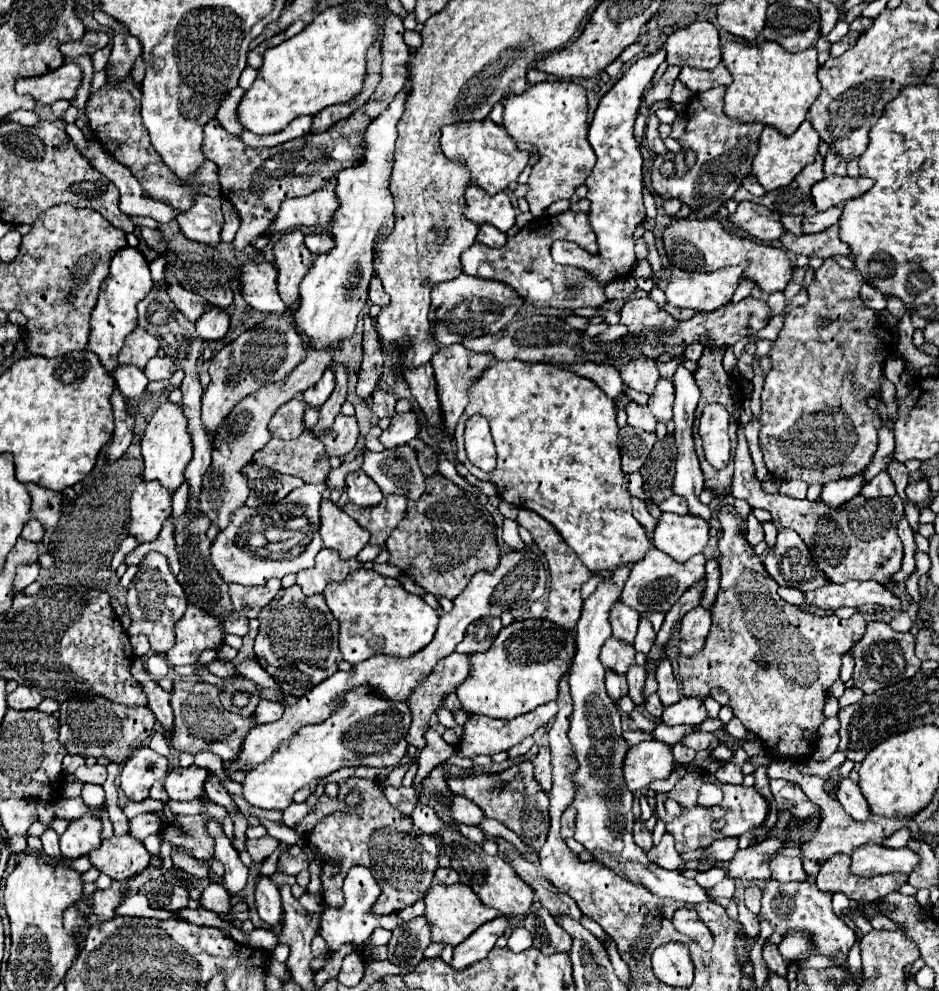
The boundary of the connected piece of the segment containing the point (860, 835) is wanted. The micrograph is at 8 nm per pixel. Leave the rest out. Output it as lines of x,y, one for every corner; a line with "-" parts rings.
774,760
774,762
768,764
768,770
766,770
766,772
768,772
770,778
784,778
784,780
796,782
796,786
800,786
800,788
806,792
806,796
808,796
812,802
816,802
816,804
820,806
820,810
822,810
822,820
824,820
824,822
820,822
820,826
818,826
818,830
816,830
816,836
810,838
810,840
806,840
806,842
800,846
802,856
808,858
808,860
824,862
824,860
832,858
834,854
848,854
848,856
850,856
850,854
854,852
854,848
858,848
858,846
862,846
862,844
868,844
868,842
882,844
882,840
886,840
892,832
904,828
904,826
910,822
910,818
904,818
904,820
898,822
898,820
894,820
894,818
882,818
882,816
870,816
866,822
856,822
854,818
850,818
850,816
844,812
844,808
840,806
840,802
838,802
836,798
832,798
832,796
828,796
828,794
824,792
824,780
822,780
820,776
802,774
802,772
798,770
798,766
796,766
794,762
790,762
790,760

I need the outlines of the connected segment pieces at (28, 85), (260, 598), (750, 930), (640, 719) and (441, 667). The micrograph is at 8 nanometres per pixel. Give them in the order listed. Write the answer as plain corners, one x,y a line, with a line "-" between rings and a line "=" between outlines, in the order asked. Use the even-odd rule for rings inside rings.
62,64
52,74
16,82
18,94
30,94
40,104
54,104
56,100
72,102
82,84
82,68
78,64
=
268,580
264,586
240,586
240,584
230,584
230,598
234,608
246,616
246,618
256,618
268,602
274,600
274,596
280,592
280,580
=
744,904
738,906
738,922
742,924
742,932
748,940
752,938
758,938
760,934
760,922
758,922
758,916
752,914
=
634,709
630,714
632,720
636,722
636,726
638,726
638,730
642,730
642,732
646,732
646,734
652,734
654,732
654,728
656,728
656,724
650,720
650,718
646,718
646,716
642,716
637,709
=
458,652
450,654
448,658
440,660
432,674
428,674
414,690
412,694
408,696
408,708
412,710
412,726
408,730
408,744
416,746
416,748
424,748
426,746
426,740
424,740
424,734
426,734
426,728
428,728
428,722
430,722
430,716
438,710
438,706
442,704
442,700
448,696
448,694
454,694
456,692
456,686
460,686
460,682
464,682
464,678
468,676
470,672
470,666
468,666
468,656
462,656

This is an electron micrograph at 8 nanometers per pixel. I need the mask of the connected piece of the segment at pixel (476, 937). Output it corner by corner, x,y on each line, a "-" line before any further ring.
498,916
492,922
486,922
484,926
480,926
480,930
472,934
472,938
466,938
460,946
454,948
450,966
454,970
464,970
474,962
480,962
494,948
496,938
502,936
506,928
508,928
508,916

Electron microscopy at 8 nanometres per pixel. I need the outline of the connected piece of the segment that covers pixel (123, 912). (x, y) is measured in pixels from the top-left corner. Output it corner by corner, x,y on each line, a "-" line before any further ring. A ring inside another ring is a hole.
130,894
116,910
117,916
146,917
158,920
175,919
176,912
151,908
142,894

